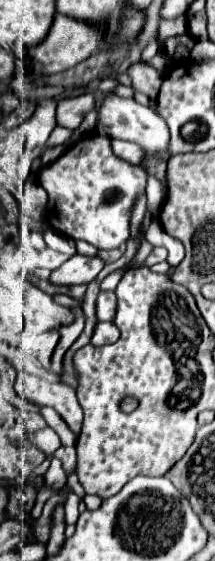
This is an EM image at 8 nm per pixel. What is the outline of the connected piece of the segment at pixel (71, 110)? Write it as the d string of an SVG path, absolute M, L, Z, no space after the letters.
M92 93L60 99L58 111L56 111L56 123L62 125L62 127L78 129L80 123L84 121L86 113L90 113L94 107L96 107L96 101L94 101Z

